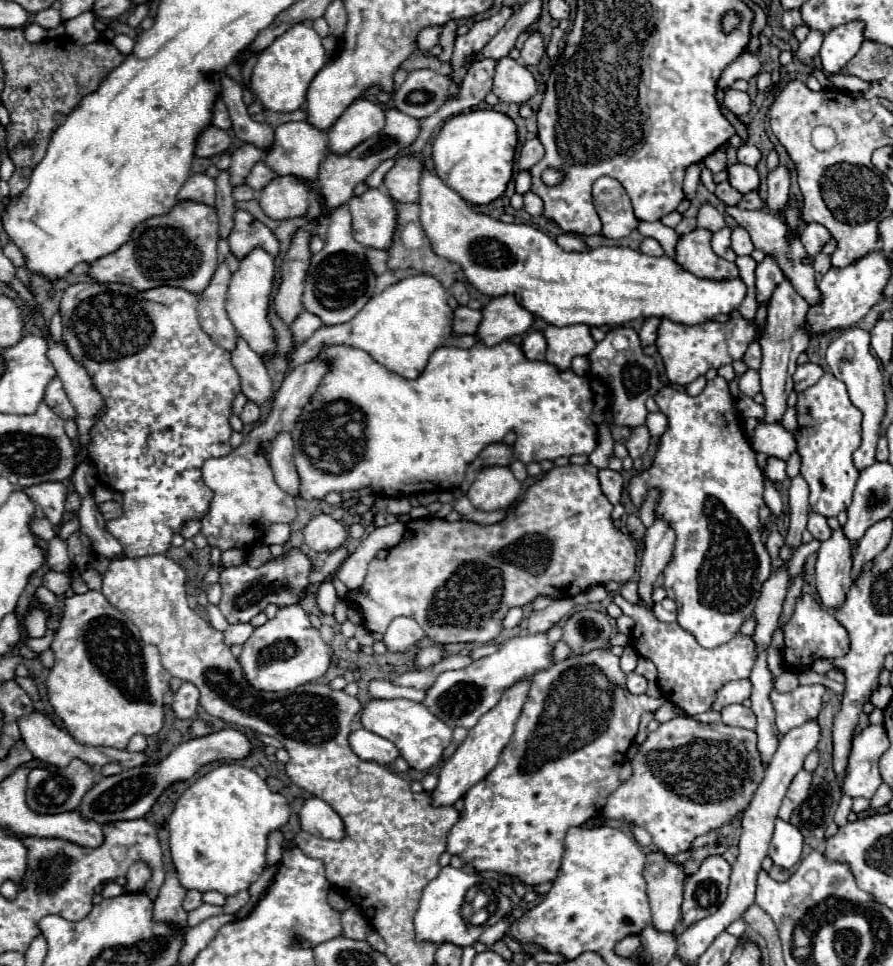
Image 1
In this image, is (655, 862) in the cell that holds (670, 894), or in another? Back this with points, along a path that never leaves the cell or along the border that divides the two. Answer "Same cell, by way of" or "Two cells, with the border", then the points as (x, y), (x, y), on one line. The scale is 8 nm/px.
Same cell, by way of (669, 873)

